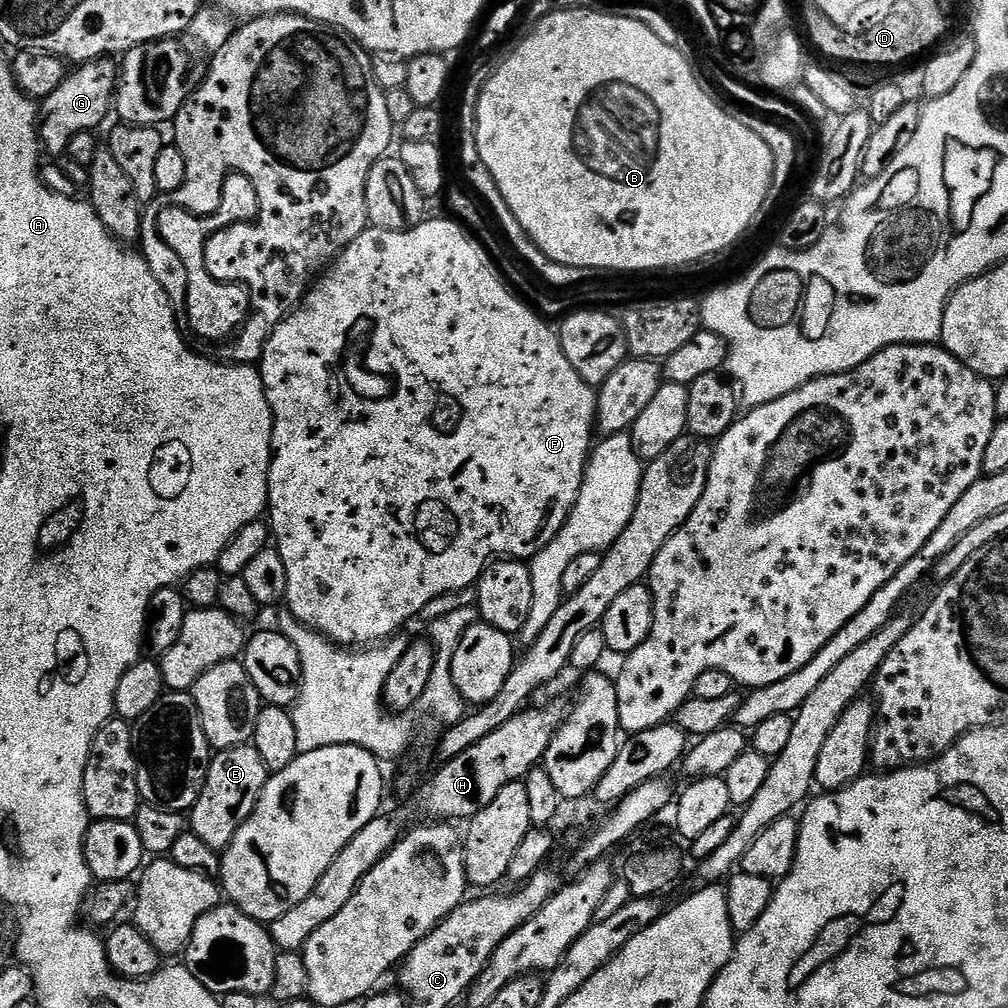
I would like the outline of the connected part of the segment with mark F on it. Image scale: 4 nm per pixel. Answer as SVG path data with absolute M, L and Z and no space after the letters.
M452 218L436 220L423 219L420 223L405 232L382 230L369 226L350 246L332 261L330 267L308 289L303 300L293 312L276 327L274 334L264 347L262 358L258 362L260 377L264 383L264 393L272 411L272 465L268 471L268 507L267 519L270 521L270 532L274 537L274 547L282 554L282 562L286 566L286 608L299 624L305 624L314 632L320 633L333 644L341 646L372 646L377 642L387 641L403 624L408 624L421 611L428 609L434 598L442 598L451 592L461 592L463 588L472 588L480 579L485 568L493 558L515 558L528 562L539 554L555 535L562 530L567 516L578 498L578 490L584 477L584 467L588 465L588 457L594 447L592 432L596 428L596 393L593 385L580 377L578 370L570 366L570 358L560 345L559 335L543 324L545 321L515 291L512 292L500 281L496 268L490 257L484 253L475 235L469 234L464 225Z

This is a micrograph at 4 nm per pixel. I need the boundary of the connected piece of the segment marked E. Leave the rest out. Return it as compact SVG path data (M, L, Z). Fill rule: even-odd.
M251 742L219 749L210 762L206 786L202 786L202 794L190 813L190 831L198 834L206 846L217 850L227 848L234 834L238 834L242 822L250 818L269 775L266 762L262 762L262 754L258 754Z

